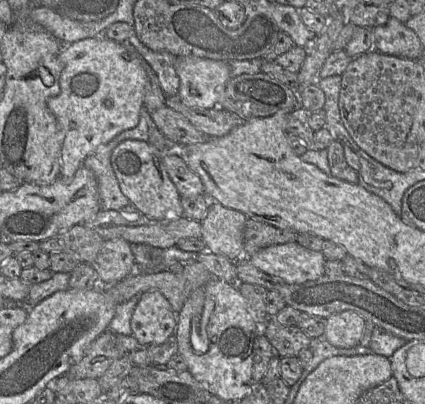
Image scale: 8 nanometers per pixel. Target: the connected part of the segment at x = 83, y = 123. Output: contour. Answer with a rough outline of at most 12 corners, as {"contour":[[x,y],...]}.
{"contour":[[128,41],[61,45],[59,178],[138,125],[147,82]]}

